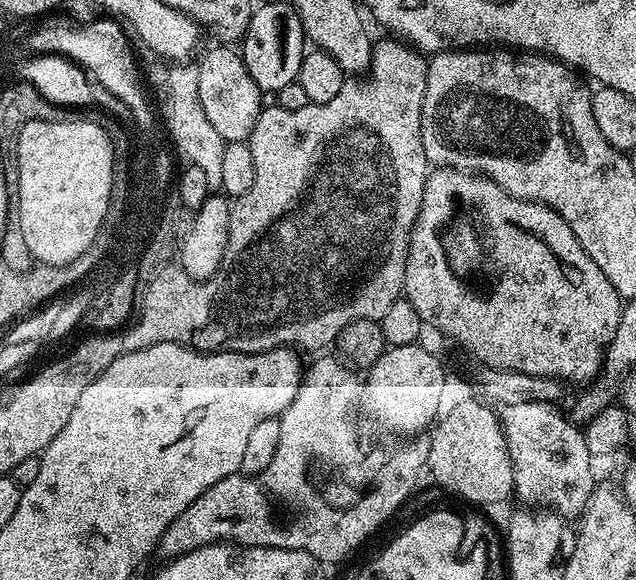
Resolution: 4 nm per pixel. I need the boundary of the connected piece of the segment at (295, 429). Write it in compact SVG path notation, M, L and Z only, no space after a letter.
M317 356L313 363L308 363L307 369L304 371L303 377L301 379L301 387L299 388L299 392L295 396L295 400L291 402L289 407L285 409L280 417L281 423L279 424L279 448L275 448L275 457L271 460L271 464L267 464L267 468L263 472L259 472L258 474L242 474L240 472L232 474L231 476L227 476L223 480L219 480L219 484L215 484L211 488L207 488L207 492L203 492L203 496L199 496L199 500L195 500L188 506L185 511L183 511L178 518L174 520L171 525L163 532L163 536L161 537L161 541L159 543L160 553L169 554L168 556L176 556L178 554L186 554L187 552L191 552L195 548L199 548L200 546L211 546L214 544L236 544L239 546L266 546L267 548L291 548L292 550L298 550L299 552L307 552L311 556L315 556L320 560L322 564L330 564L329 562L341 562L345 557L348 556L352 550L357 550L361 545L364 544L365 541L368 540L369 537L372 536L373 533L376 532L377 529L380 528L381 525L384 524L385 521L388 520L389 517L392 516L393 513L396 512L397 509L400 508L401 505L404 504L405 501L409 498L409 493L412 492L413 489L417 486L417 481L421 478L421 473L424 475L426 473L428 464L429 464L429 440L428 437L425 436L413 436L408 440L397 440L397 443L394 444L393 447L390 448L389 451L386 452L382 458L373 458L373 454L368 450L367 447L361 443L361 426L357 423L357 406L359 410L359 403L363 398L363 382L359 377L356 378L354 371L350 369L348 365L340 357L334 356L335 358L321 358L325 356Z

